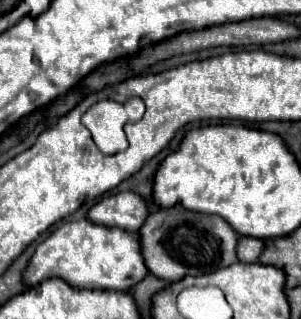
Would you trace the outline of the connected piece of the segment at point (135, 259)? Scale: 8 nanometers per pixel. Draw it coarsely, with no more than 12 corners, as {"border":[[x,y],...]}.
{"border":[[61,224],[27,266],[27,286],[129,290],[149,270],[137,232]]}

